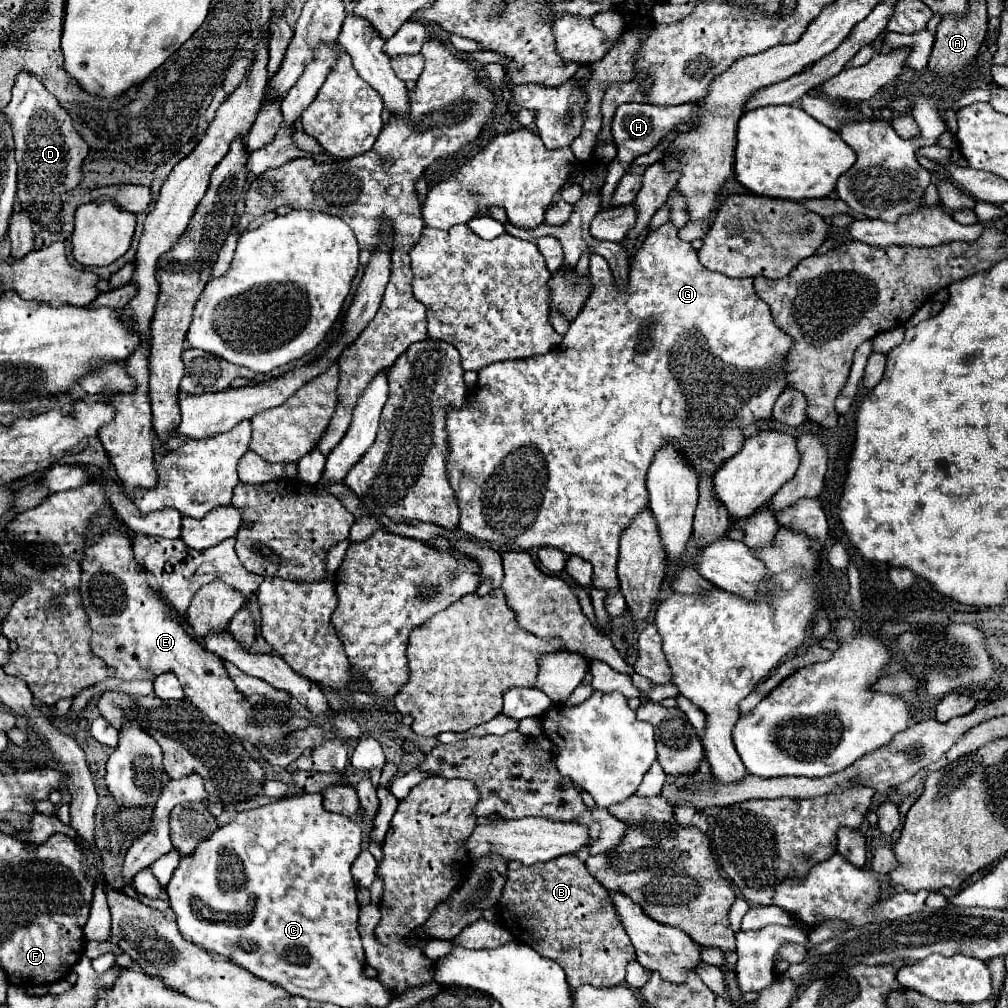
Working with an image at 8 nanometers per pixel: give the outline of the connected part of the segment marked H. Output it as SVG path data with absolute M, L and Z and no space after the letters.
M624 103L616 109L614 121L612 121L612 135L614 135L614 143L618 149L618 155L614 161L610 161L610 171L606 177L606 183L602 187L602 209L612 207L610 205L610 197L614 195L614 189L618 185L618 181L622 179L622 175L626 173L628 165L638 157L644 155L648 151L652 151L666 133L674 131L678 125L682 123L694 123L698 121L698 107L700 103L684 103L684 105L676 105L676 107L654 107L654 105L642 105L642 103Z

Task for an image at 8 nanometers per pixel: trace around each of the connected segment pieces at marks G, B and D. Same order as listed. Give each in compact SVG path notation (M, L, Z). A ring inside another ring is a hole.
M670 221L648 233L648 237L642 241L642 247L636 251L630 263L628 285L624 289L614 285L608 261L600 255L590 257L590 275L594 289L578 317L570 323L560 349L550 350L542 357L536 355L528 359L502 361L480 369L474 399L468 395L462 409L448 409L448 473L450 485L460 505L460 529L464 533L498 547L514 545L522 549L522 541L530 541L534 547L556 547L568 555L578 555L590 561L594 567L592 587L614 593L618 591L618 541L630 521L648 507L646 473L656 451L662 449L668 441L676 441L678 449L686 455L686 461L698 471L698 475L714 475L730 457L742 449L746 439L744 429L756 421L768 421L772 417L772 405L786 389L784 355L792 347L792 339L774 325L770 309L766 309L764 301L754 293L752 279L730 279L726 275L704 269L698 261L696 249L678 237L678 229L670 225Z
M562 855L538 865L522 865L520 861L508 863L508 879L502 889L502 901L498 901L498 917L504 927L510 927L516 941L530 945L536 953L556 961L568 977L572 989L580 985L614 987L624 981L626 965L636 959L630 937L614 909L610 891L604 889L586 869L576 855Z
M18 73L12 101L4 109L16 141L18 161L18 199L34 221L40 221L56 231L62 193L74 189L82 181L82 161L88 155L88 145L76 133L70 115L60 107L58 99L32 73Z

